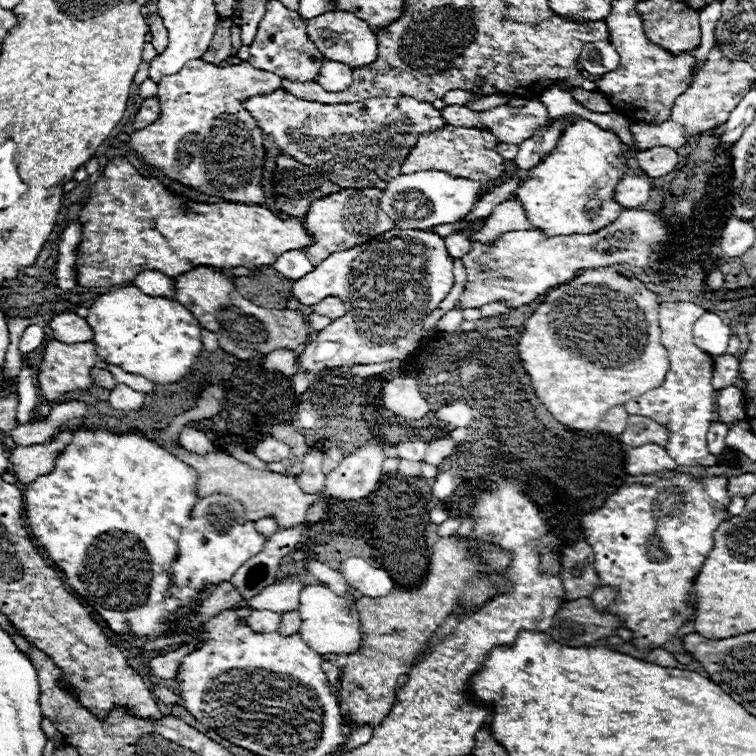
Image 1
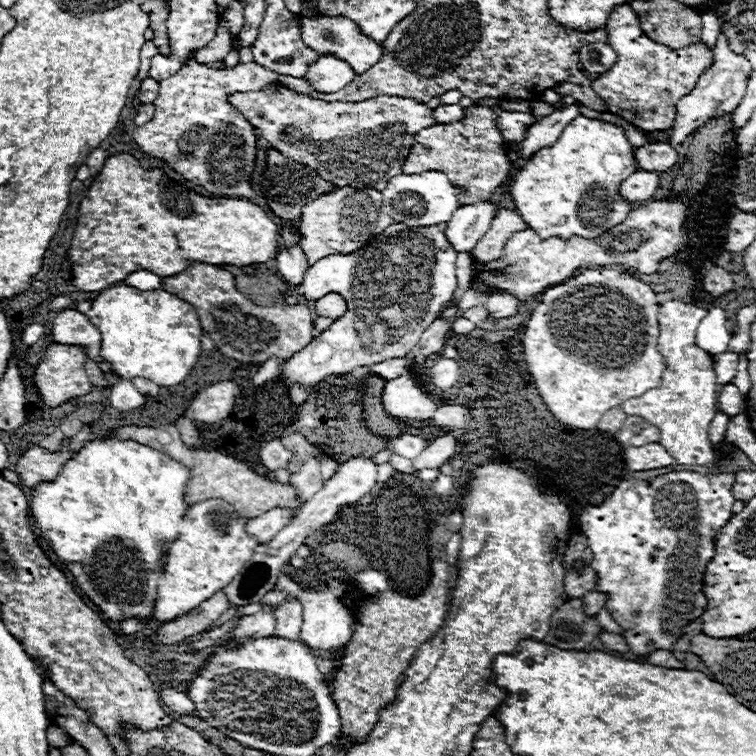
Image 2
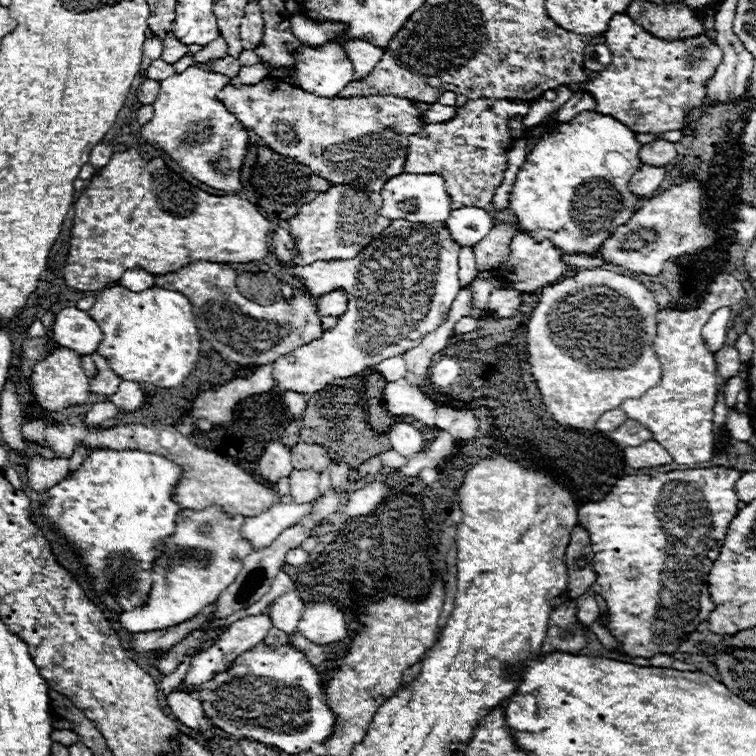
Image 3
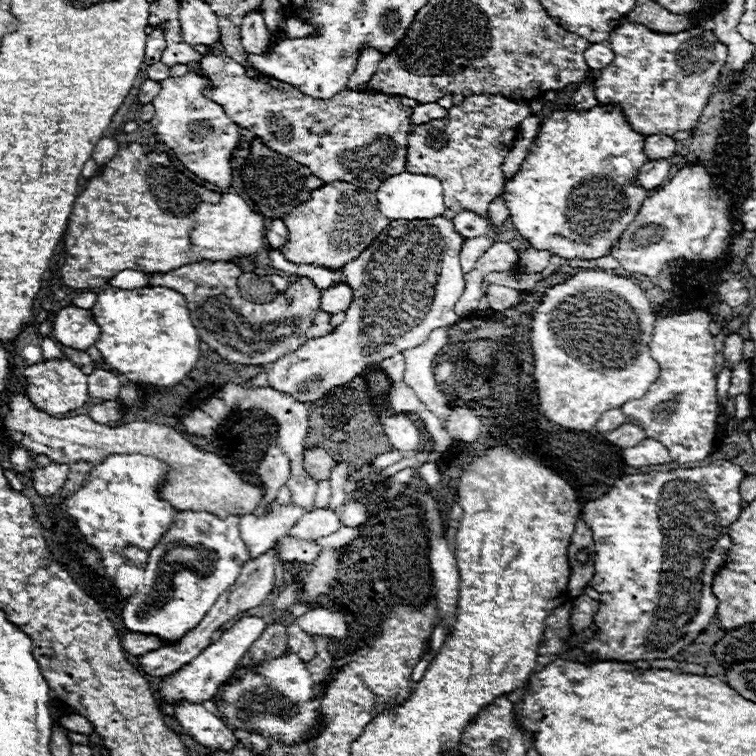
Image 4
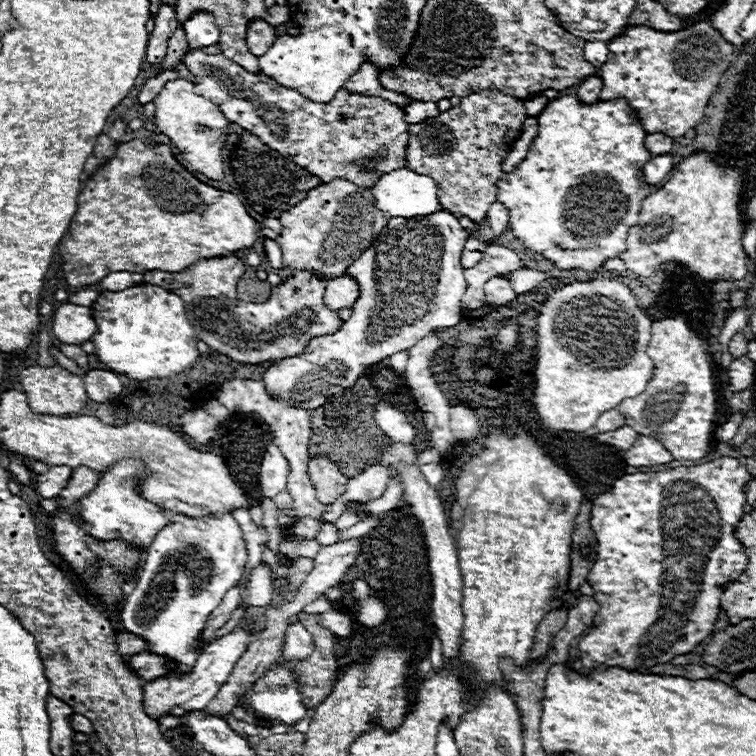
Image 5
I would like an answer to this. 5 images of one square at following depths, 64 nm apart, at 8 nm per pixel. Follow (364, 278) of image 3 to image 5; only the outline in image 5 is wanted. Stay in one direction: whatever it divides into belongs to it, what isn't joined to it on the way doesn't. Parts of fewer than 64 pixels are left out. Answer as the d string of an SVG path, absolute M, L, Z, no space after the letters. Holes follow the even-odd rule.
M444 208L420 218L390 218L386 228L372 242L372 246L346 270L346 274L360 284L360 296L358 302L354 302L352 306L352 316L336 334L310 340L304 354L284 358L270 366L262 378L268 394L278 400L286 400L290 402L290 406L296 408L320 408L326 398L354 386L356 380L364 374L366 366L418 344L436 328L456 326L462 320L460 298L464 294L464 268L460 264L460 256L468 238L470 234L460 226L458 218ZM264 238L264 252L266 252L266 258L270 262L272 268L284 268L282 266L282 252L280 252L280 246L270 240L270 238Z

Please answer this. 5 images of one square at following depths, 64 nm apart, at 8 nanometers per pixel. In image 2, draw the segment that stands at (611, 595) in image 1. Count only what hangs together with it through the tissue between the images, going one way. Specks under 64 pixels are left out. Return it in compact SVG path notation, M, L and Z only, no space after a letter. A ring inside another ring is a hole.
M588 592L582 596L582 602L584 602L584 606L582 606L584 614L596 616L600 612L600 608L606 604L606 596L600 592Z

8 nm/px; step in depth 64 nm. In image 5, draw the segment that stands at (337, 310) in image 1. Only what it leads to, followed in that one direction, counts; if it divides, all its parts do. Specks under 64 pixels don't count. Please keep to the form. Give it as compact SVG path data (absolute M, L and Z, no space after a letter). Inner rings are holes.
M338 276L338 278L332 278L328 284L326 284L326 292L324 292L324 304L330 306L332 310L340 310L340 308L350 308L356 298L358 298L358 292L360 286L354 278L350 276Z

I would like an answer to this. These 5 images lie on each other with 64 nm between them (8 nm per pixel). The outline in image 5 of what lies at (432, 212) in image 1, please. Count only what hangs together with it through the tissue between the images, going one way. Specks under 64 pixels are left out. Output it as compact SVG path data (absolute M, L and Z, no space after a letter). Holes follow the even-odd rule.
M408 168L382 174L370 192L376 208L382 210L386 218L426 216L442 208L436 196L436 182Z

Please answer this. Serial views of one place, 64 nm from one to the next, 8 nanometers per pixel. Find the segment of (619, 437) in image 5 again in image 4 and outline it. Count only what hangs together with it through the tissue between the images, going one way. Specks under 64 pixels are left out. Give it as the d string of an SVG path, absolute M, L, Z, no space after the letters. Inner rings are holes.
M626 422L624 426L620 426L612 432L606 432L604 438L624 450L624 448L630 448L630 446L636 446L638 442L642 442L642 438L646 438L646 432L642 428L638 428L636 424Z

